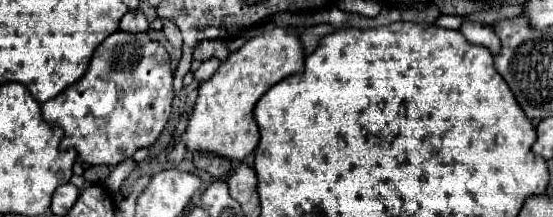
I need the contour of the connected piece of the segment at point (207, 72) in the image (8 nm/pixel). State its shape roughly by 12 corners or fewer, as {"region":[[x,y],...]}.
{"region":[[211,57],[194,72],[198,84],[208,80],[219,68],[220,60]]}

